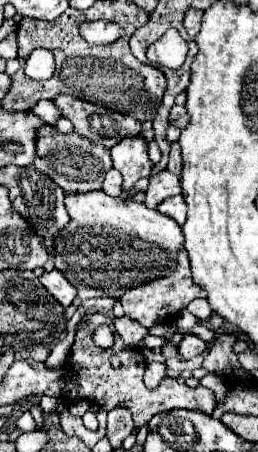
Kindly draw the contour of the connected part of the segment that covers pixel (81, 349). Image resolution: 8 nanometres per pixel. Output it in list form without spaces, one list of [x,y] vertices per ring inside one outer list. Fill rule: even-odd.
[[[90,313],[82,319],[82,323],[78,325],[78,331],[76,331],[76,345],[74,345],[72,359],[68,361],[66,371],[64,371],[66,373],[66,395],[62,395],[62,399],[68,399],[68,401],[88,399],[88,401],[94,401],[98,407],[104,407],[106,411],[110,411],[118,405],[128,407],[132,411],[136,429],[140,425],[144,425],[146,421],[150,421],[156,413],[164,413],[164,411],[172,411],[172,409],[192,409],[192,411],[212,415],[212,411],[216,407],[216,399],[210,389],[206,389],[202,385],[192,389],[188,385],[180,385],[176,379],[168,379],[168,383],[160,383],[156,389],[148,389],[142,381],[146,363],[144,363],[144,359],[136,359],[136,357],[142,357],[142,353],[138,349],[126,349],[122,339],[118,337],[118,333],[114,333],[116,339],[110,349],[100,349],[92,339],[94,323],[112,327],[114,321],[104,313]],[[112,355],[120,355],[122,365],[118,369],[112,369],[112,365],[110,365]]]

